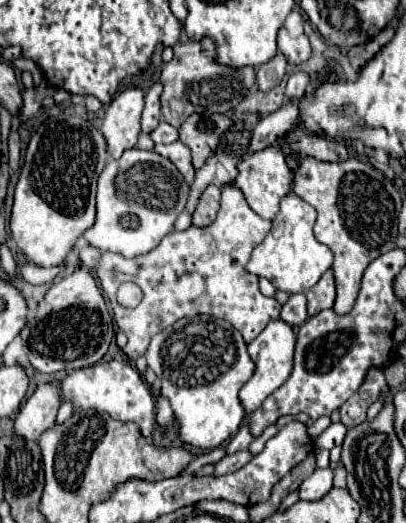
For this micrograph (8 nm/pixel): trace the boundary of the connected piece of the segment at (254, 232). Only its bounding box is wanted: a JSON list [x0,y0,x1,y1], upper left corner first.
[97,185,281,361]

